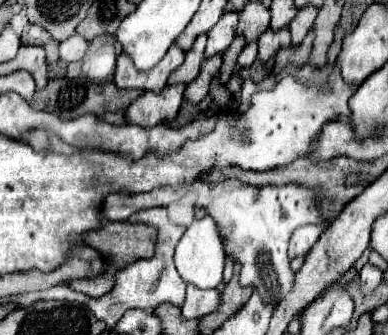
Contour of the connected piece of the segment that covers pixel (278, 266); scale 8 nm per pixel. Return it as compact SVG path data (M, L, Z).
M225 179L217 183L195 181L185 187L159 187L149 193L127 193L115 191L109 193L99 209L99 215L109 221L127 221L131 213L139 209L169 205L187 197L195 207L205 207L217 223L219 235L225 245L225 253L235 261L241 261L241 283L253 285L263 299L269 299L275 306L279 299L289 293L293 283L293 271L288 257L289 237L295 227L321 223L317 207L313 205L313 191L301 185L281 185L281 187L253 187L237 179Z

